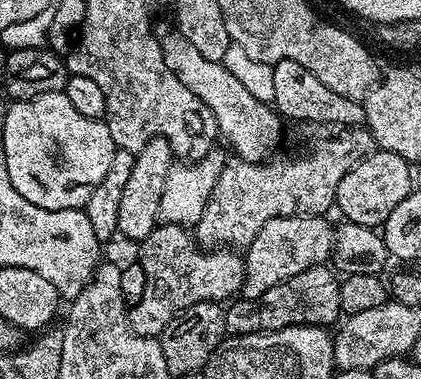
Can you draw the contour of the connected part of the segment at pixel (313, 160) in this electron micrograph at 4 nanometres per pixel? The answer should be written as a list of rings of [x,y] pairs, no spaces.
[[[325,125],[313,139],[309,147],[309,155],[301,155],[298,159],[273,159],[264,163],[249,163],[246,159],[230,158],[222,167],[215,181],[215,189],[195,225],[195,238],[206,249],[245,249],[249,242],[267,225],[267,221],[288,215],[320,215],[326,214],[328,207],[334,206],[339,189],[339,181],[351,173],[359,161],[373,154],[375,144],[371,133],[364,126],[335,127]]]

